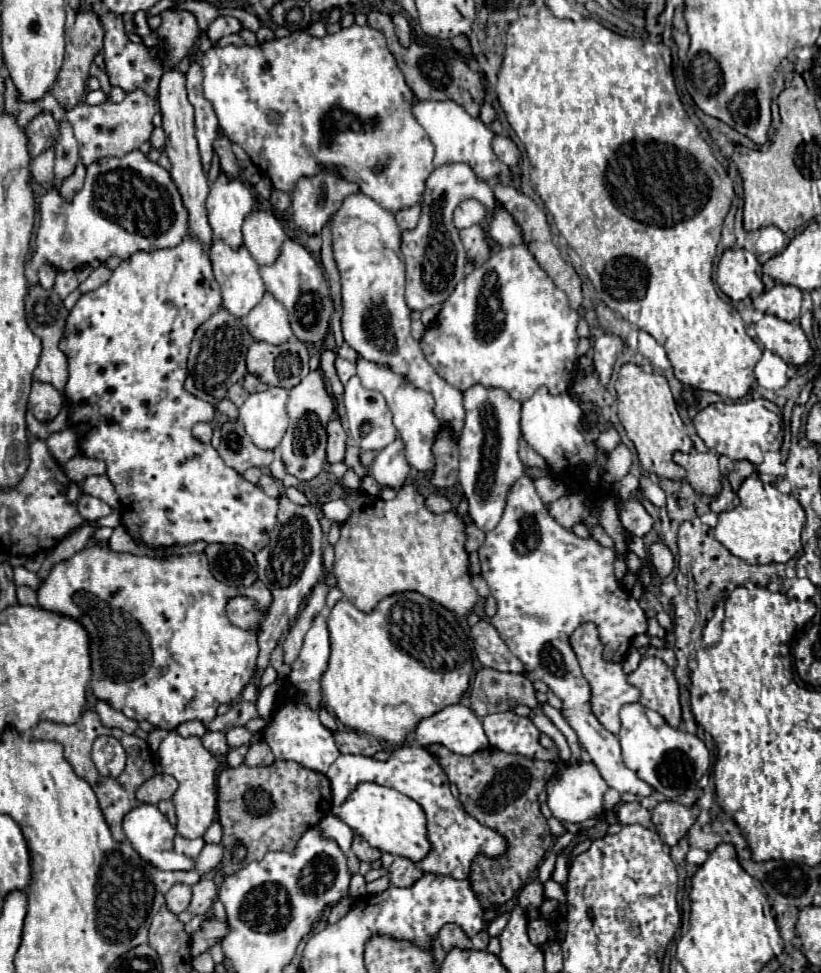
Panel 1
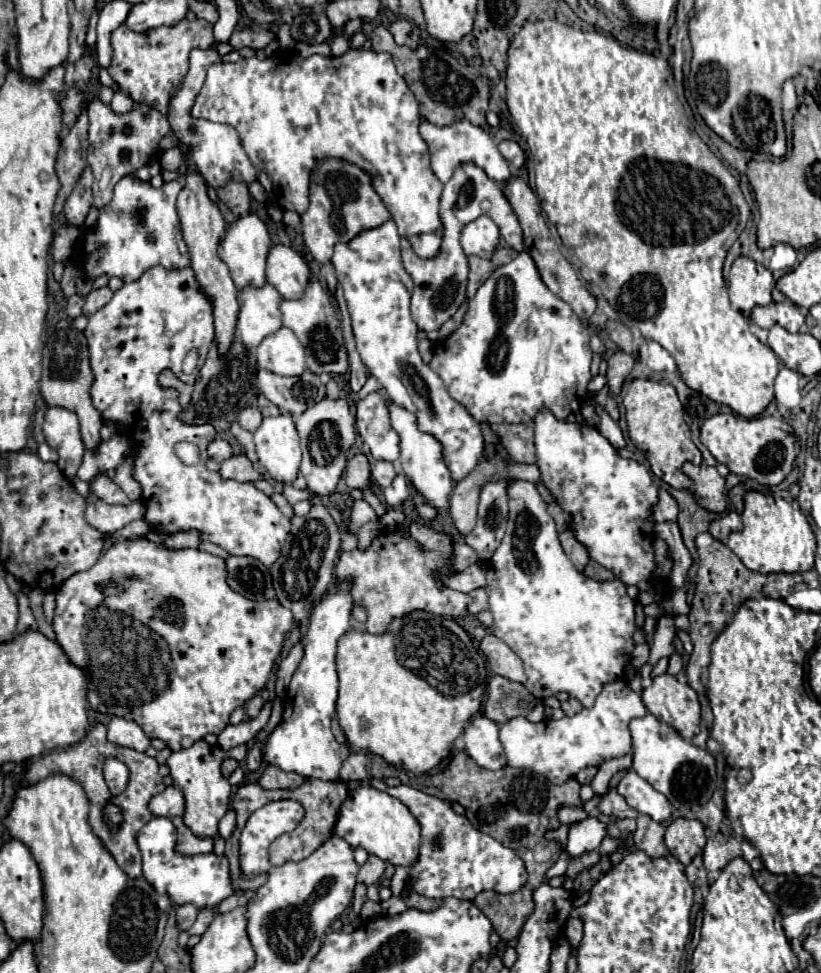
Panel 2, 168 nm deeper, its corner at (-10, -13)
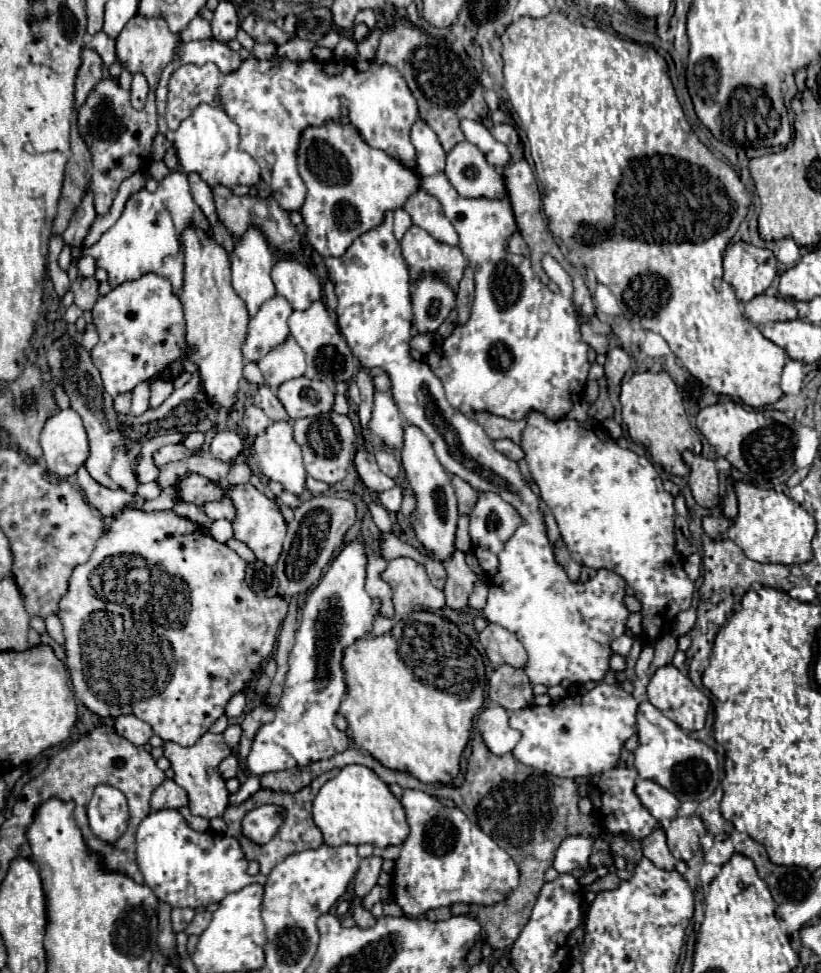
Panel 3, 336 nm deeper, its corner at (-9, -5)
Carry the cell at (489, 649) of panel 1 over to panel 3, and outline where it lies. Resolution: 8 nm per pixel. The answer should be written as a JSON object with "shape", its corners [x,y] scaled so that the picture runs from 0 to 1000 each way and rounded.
{"shape":[[[596,640],[583,651],[583,661],[591,665],[591,671],[600,683],[622,683],[630,688],[639,686],[642,673],[637,663],[625,651],[620,651],[610,642]]]}

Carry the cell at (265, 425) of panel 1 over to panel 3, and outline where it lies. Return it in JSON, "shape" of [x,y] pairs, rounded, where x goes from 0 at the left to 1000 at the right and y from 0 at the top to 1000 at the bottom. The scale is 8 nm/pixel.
{"shape":[[[333,433],[320,447],[311,449],[308,461],[325,492],[340,494],[347,505],[367,509],[374,486],[364,457],[357,451],[354,433]]]}

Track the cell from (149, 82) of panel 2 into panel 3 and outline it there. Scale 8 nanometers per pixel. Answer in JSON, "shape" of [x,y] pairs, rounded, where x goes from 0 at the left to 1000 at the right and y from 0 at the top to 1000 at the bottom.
{"shape":[[[164,15],[162,20],[157,20],[157,24],[140,40],[140,54],[150,71],[155,71],[157,75],[174,75],[179,79],[181,91],[189,91],[194,85],[194,77],[199,75],[199,69],[203,69],[203,65],[208,65],[208,61],[213,59],[213,50],[223,42],[235,40],[257,40],[257,26],[245,17],[238,17],[220,34],[208,34],[199,20],[177,20],[172,15]]]}

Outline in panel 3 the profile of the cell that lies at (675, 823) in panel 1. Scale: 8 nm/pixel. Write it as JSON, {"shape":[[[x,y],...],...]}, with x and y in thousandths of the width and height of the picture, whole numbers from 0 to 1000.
{"shape":[[[849,838],[842,840],[822,840],[815,848],[812,856],[812,868],[829,885],[839,885],[844,877],[851,873],[854,860],[861,856],[856,844]]]}

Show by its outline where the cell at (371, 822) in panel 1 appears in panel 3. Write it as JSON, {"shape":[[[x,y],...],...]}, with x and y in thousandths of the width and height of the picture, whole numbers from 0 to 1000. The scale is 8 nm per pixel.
{"shape":[[[423,786],[410,799],[401,801],[381,823],[381,844],[393,854],[398,868],[449,866],[462,875],[476,868],[491,868],[498,858],[496,838],[476,811],[445,786]]]}

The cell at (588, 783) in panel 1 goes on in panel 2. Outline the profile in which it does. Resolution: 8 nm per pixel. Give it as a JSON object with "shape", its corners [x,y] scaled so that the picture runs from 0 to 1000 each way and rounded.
{"shape":[[[716,840],[711,844],[704,844],[694,850],[692,856],[692,866],[689,866],[689,877],[694,883],[704,883],[709,877],[726,875],[733,866],[736,858],[736,846],[731,846],[726,840]]]}

